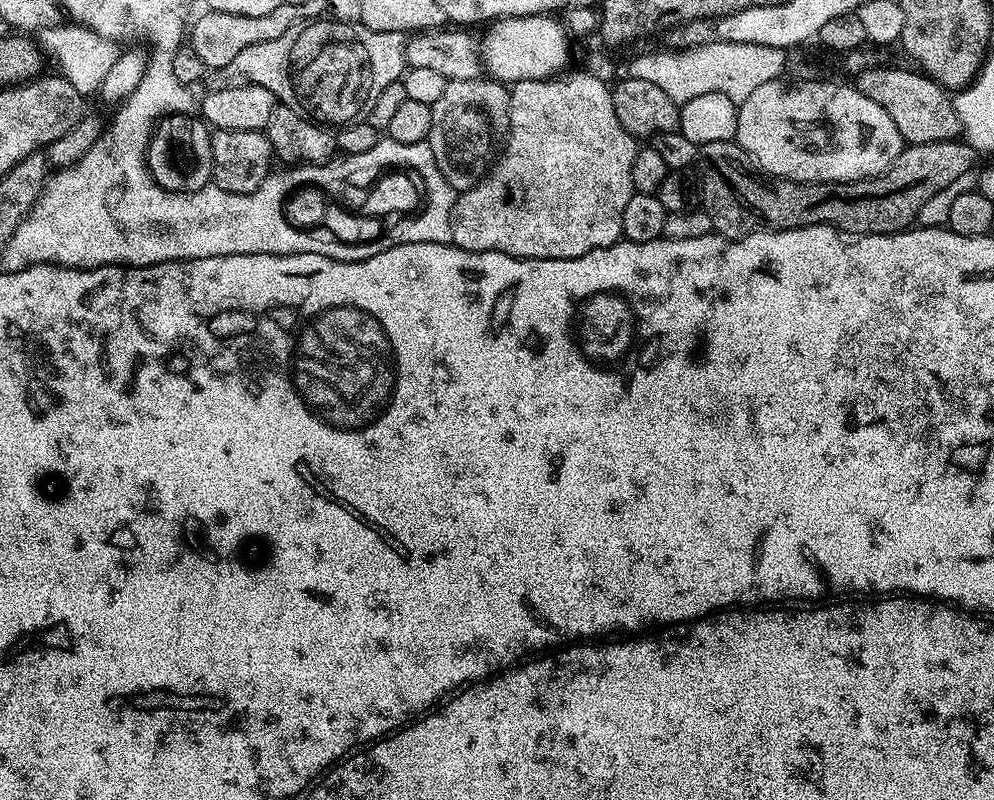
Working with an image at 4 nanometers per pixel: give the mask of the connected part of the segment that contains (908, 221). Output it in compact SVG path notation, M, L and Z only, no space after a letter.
M960 138L908 144L881 176L873 176L871 180L856 180L852 184L799 184L797 180L773 178L757 170L739 144L723 140L699 145L694 173L696 172L697 178L700 179L700 200L704 203L701 204L702 211L710 218L713 229L727 241L741 240L755 232L781 232L819 224L825 224L827 228L835 228L837 232L855 238L888 236L892 232L902 232L913 227L917 223L922 206L926 206L930 198L941 194L942 190L946 190L962 174L977 167L976 156L978 157L976 145Z

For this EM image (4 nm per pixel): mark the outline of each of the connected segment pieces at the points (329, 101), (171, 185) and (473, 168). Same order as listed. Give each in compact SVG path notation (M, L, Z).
M312 18L286 30L282 38L246 46L246 50L239 52L229 64L215 69L214 84L217 88L251 84L262 86L270 90L270 94L274 94L279 103L321 126L345 126L353 123L359 116L367 118L370 110L374 110L374 102L378 102L382 90L386 90L386 86L397 83L403 77L409 67L408 44L409 37L403 32L383 32L370 30L365 24L356 22Z
M169 114L152 129L146 153L156 185L168 192L200 192L212 178L212 132L192 114Z
M449 80L438 102L431 104L432 121L427 143L440 176L457 193L470 190L491 173L508 139L511 91L499 80Z

